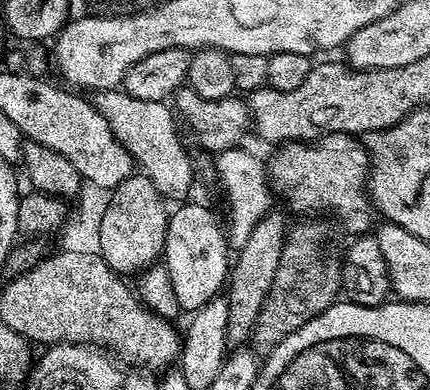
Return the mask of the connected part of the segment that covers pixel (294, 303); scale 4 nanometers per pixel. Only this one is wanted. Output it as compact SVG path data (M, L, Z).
M328 219L297 221L300 222L289 228L288 236L284 239L282 259L278 263L270 295L266 295L266 303L262 303L258 323L254 323L250 345L260 355L272 353L274 347L278 347L282 339L286 339L286 335L294 335L298 327L310 323L310 319L337 304L342 293L342 244L340 245L335 231L332 230L333 222Z

